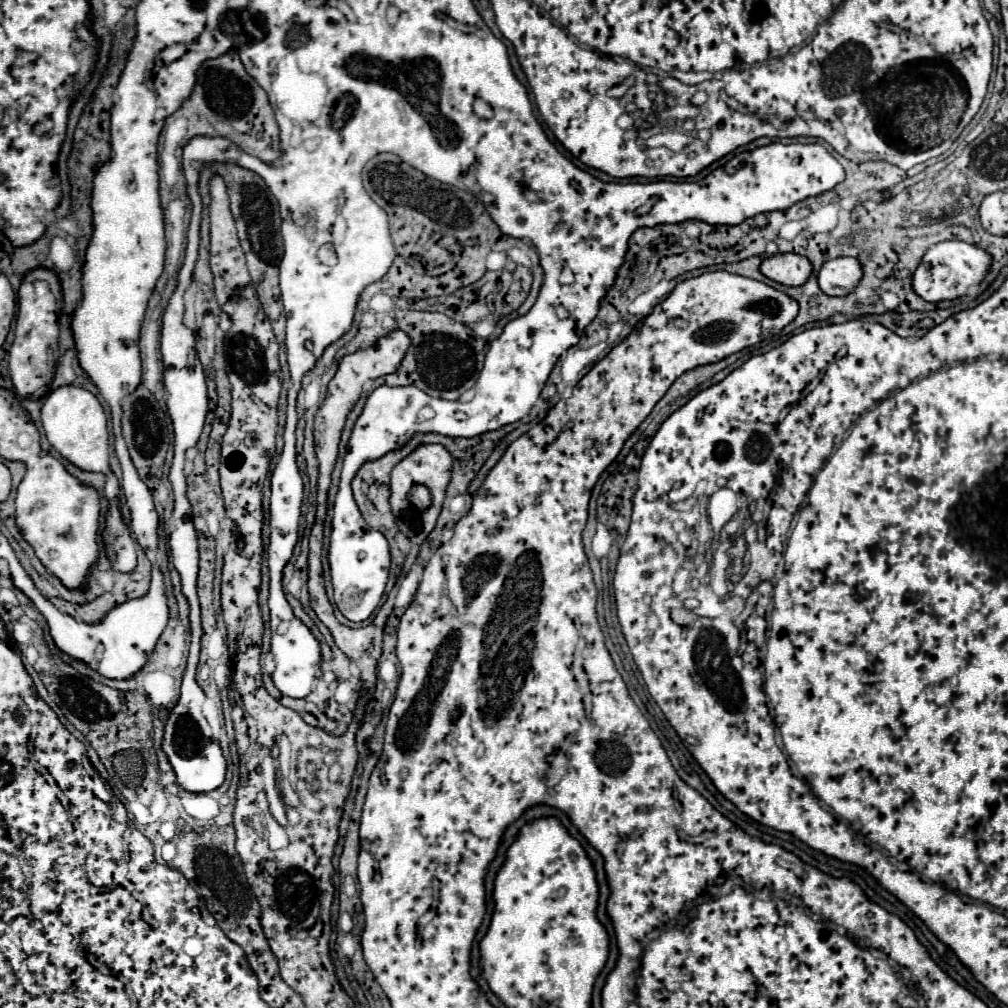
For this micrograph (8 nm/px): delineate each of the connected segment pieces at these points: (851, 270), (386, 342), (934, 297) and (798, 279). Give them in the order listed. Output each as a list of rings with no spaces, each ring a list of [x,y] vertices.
[[[854,257],[826,261],[818,271],[818,285],[826,295],[848,295],[860,281],[862,269]]]
[[[392,331],[386,337],[380,337],[376,345],[366,347],[366,349],[358,349],[358,351],[350,353],[350,355],[344,355],[338,361],[336,375],[332,377],[332,381],[328,385],[326,399],[340,399],[340,401],[352,401],[352,403],[356,403],[358,397],[360,397],[360,393],[362,393],[362,385],[368,379],[376,379],[376,377],[382,377],[386,373],[392,373],[400,365],[402,357],[404,357],[404,353],[408,349],[408,345],[410,345],[410,339],[406,337],[406,333]]]
[[[942,241],[932,245],[920,265],[916,267],[912,275],[912,289],[916,295],[920,295],[924,301],[944,301],[944,299],[956,299],[968,291],[970,285],[978,285],[990,265],[990,255],[970,243],[964,241]]]
[[[778,253],[772,257],[766,257],[760,265],[762,275],[768,279],[788,285],[788,287],[798,287],[804,285],[806,279],[812,273],[812,265],[808,263],[806,257],[796,255],[796,253]]]

